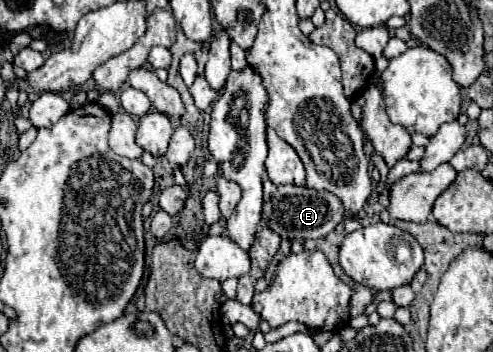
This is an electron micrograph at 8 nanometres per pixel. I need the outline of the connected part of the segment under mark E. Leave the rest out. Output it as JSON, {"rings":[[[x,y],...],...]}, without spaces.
{"rings":[[[279,185],[277,193],[263,205],[263,223],[285,239],[319,239],[331,233],[345,217],[345,207],[339,197],[329,191],[315,191],[297,185]]]}

